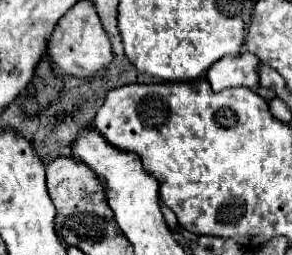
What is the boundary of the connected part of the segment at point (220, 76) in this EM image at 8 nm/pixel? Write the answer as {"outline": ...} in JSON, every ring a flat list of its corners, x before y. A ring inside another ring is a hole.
{"outline":[[245,51,237,57,223,57,207,71,207,79,213,91,223,91,229,87,249,87,255,89,259,85,257,67,261,61,255,59,253,53]]}

